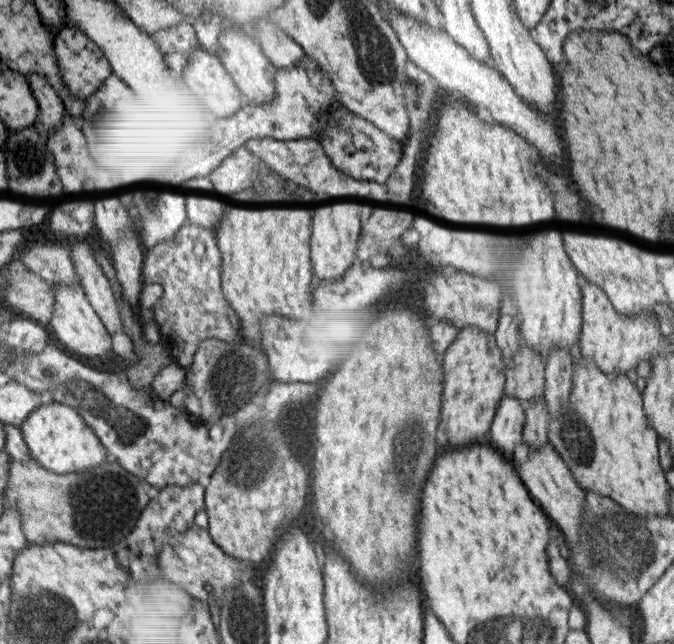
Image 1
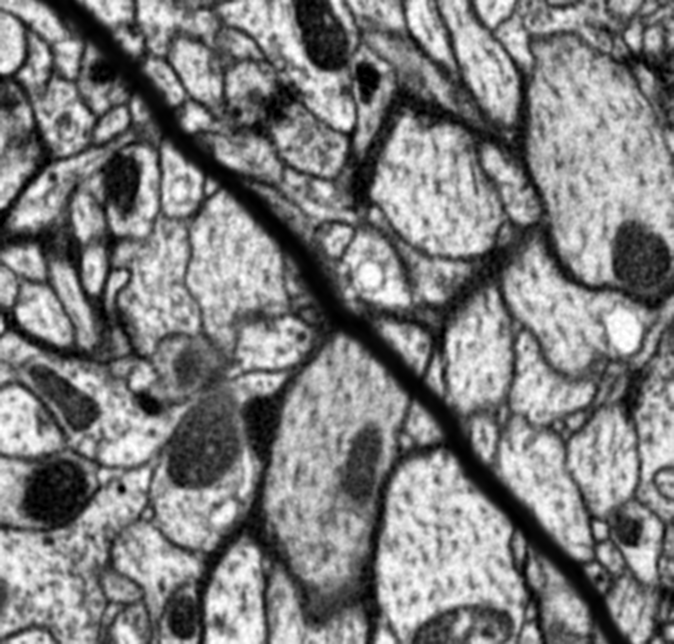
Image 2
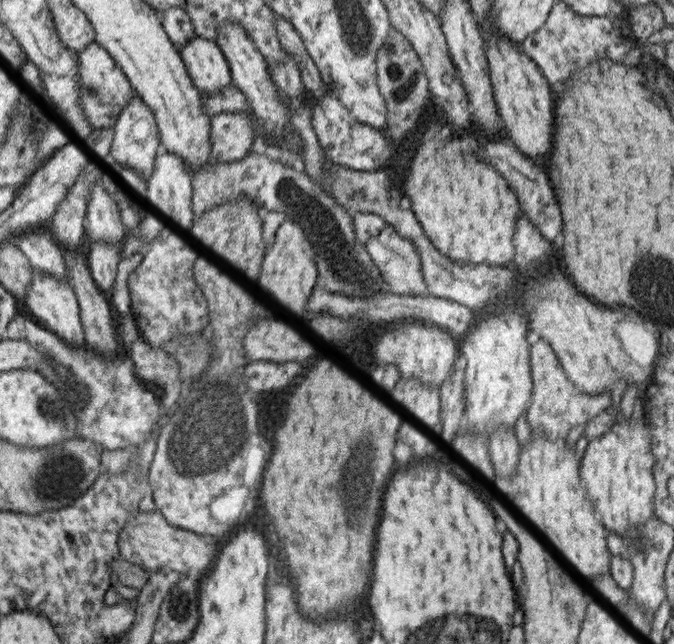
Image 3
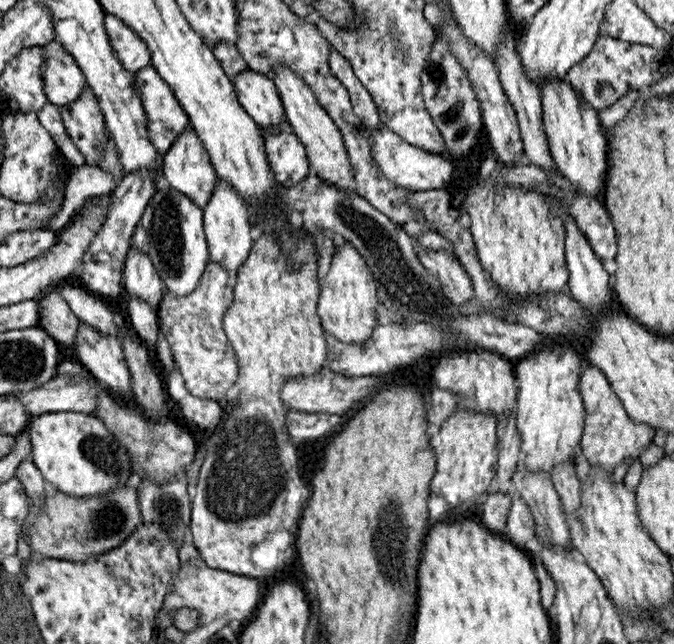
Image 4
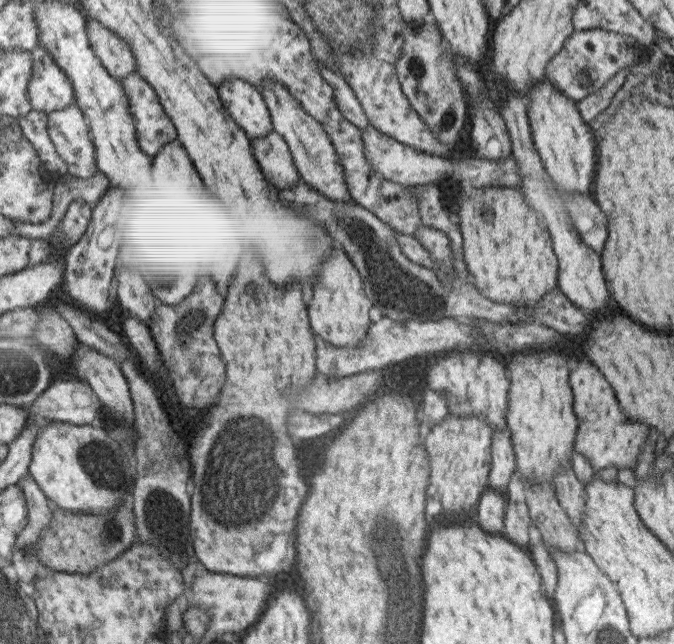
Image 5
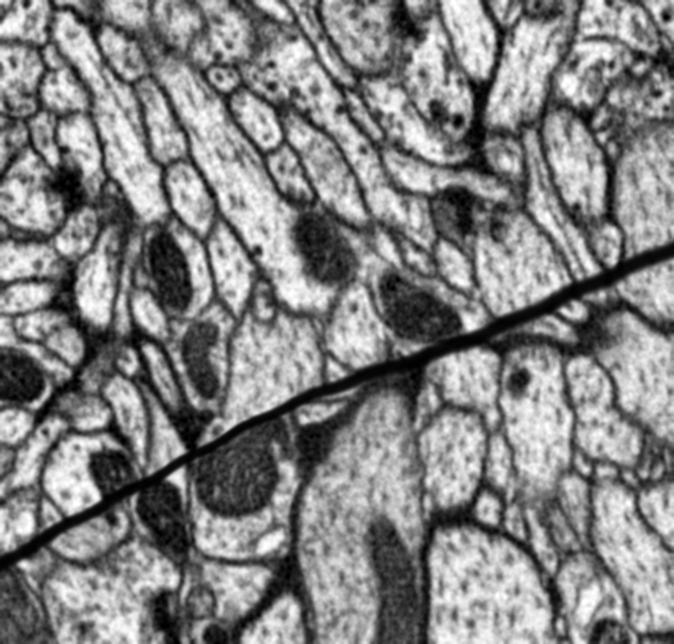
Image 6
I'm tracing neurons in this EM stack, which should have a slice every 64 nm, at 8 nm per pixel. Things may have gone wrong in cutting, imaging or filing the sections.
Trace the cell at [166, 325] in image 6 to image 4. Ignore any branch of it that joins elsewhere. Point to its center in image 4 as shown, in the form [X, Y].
[141, 279]

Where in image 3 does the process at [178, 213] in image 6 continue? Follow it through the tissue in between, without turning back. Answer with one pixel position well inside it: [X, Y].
[135, 142]

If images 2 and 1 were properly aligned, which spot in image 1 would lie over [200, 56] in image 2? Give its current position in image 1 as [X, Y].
[259, 63]

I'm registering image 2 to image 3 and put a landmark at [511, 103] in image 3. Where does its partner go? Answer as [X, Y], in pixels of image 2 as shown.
[490, 99]

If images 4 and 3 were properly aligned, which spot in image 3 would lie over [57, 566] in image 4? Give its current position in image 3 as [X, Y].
[17, 525]

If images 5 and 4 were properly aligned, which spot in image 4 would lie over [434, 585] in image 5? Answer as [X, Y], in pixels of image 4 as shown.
[437, 590]

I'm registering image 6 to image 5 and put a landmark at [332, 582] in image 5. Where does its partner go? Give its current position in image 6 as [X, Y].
[326, 571]

